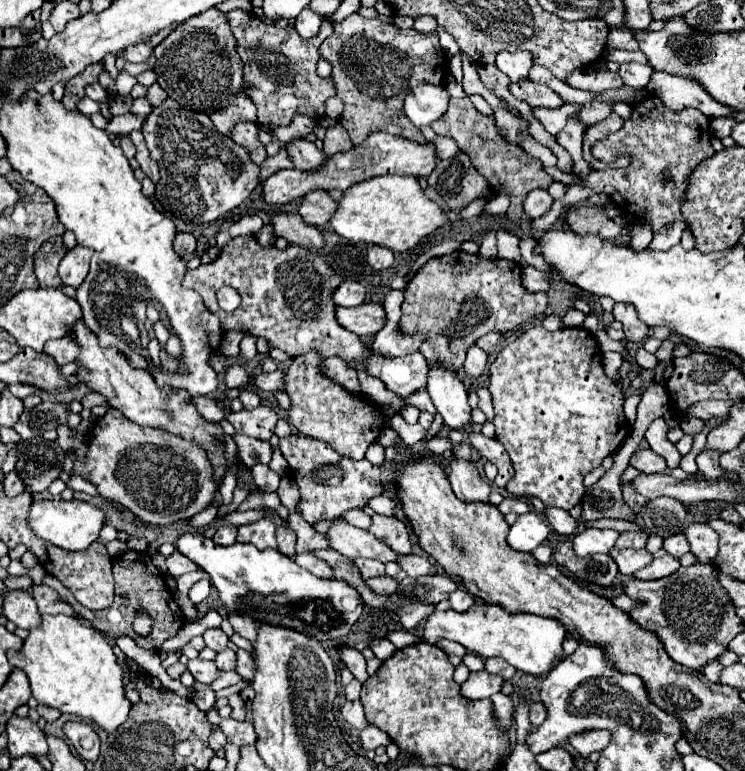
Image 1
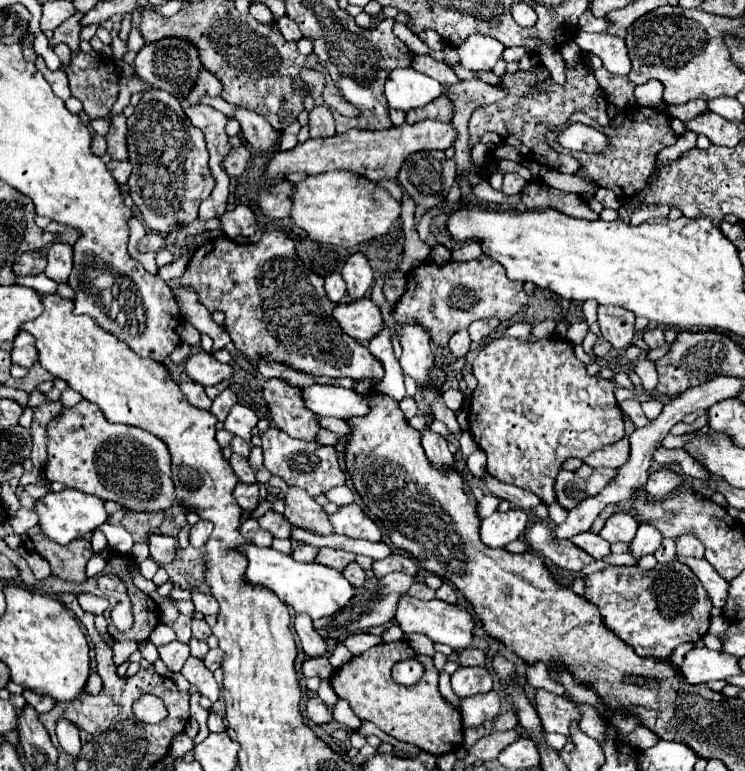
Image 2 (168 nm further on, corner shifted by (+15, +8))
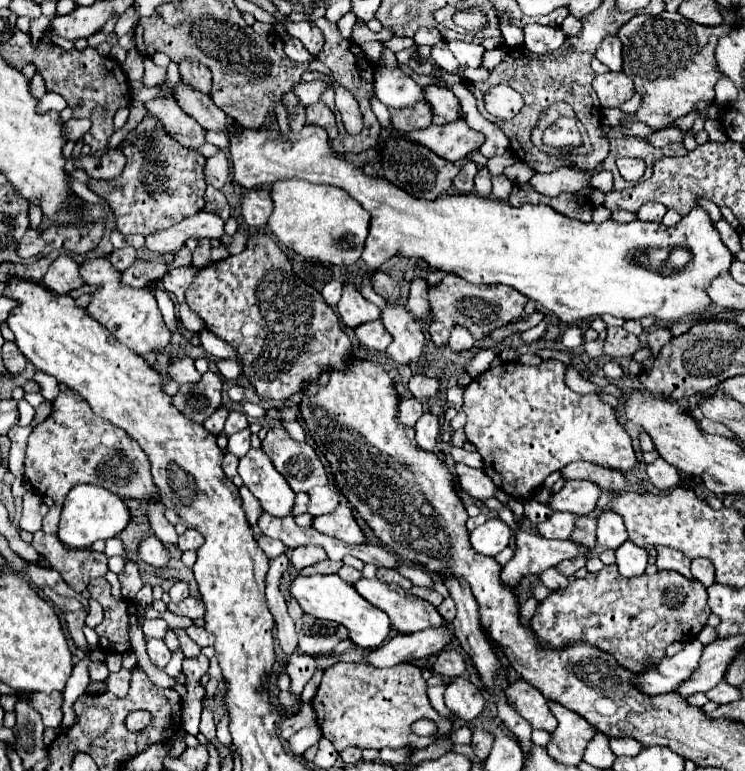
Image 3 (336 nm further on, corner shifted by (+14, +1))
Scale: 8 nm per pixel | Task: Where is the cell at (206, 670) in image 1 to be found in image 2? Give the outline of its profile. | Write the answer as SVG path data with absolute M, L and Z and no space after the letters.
M171 642L171 644L161 646L159 654L171 672L181 672L181 668L185 666L185 662L189 658L189 646L181 644L181 642Z

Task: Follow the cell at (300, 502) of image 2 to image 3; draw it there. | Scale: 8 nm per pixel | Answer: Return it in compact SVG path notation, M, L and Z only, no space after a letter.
M250 449L240 459L238 473L250 493L260 501L264 511L274 517L290 515L294 505L294 491L262 449Z

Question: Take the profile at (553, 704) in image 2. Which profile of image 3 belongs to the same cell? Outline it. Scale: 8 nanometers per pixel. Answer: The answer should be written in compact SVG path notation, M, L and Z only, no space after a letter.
M518 679L518 681L510 683L504 689L504 693L506 693L508 705L516 713L520 713L520 717L524 717L534 729L544 729L548 733L552 733L556 729L558 721L550 713L548 705L546 705L548 701L536 687L532 687L524 679Z

